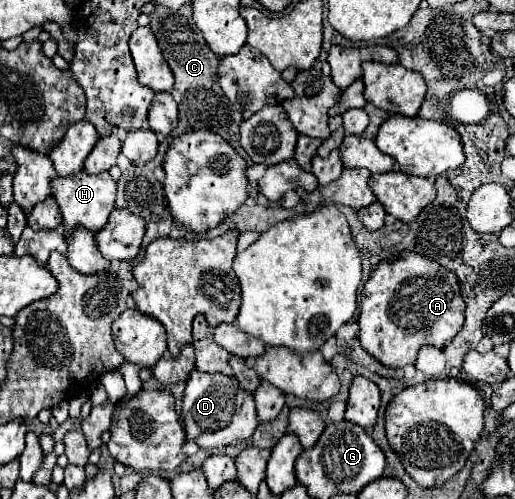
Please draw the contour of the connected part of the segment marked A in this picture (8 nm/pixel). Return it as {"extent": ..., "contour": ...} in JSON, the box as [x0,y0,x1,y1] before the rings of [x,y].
{"extent":[360,252,466,368],"contour":[[[404,252],[394,260],[382,260],[372,270],[368,282],[364,284],[362,296],[360,296],[360,344],[364,350],[368,350],[374,358],[384,362],[392,368],[404,368],[406,364],[416,362],[416,354],[424,344],[432,344],[438,348],[444,348],[462,328],[464,324],[464,310],[466,304],[460,296],[460,282],[456,274],[438,262],[430,260],[424,254],[418,252]]]}

